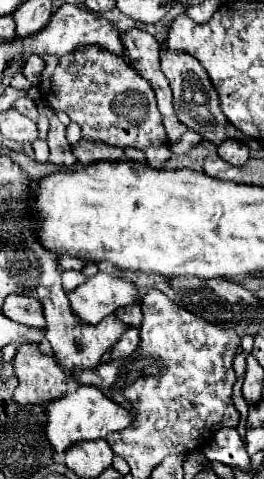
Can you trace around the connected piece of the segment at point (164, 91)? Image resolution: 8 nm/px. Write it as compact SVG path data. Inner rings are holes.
M133 28L133 30L127 30L125 34L121 34L121 40L123 40L123 52L129 58L129 62L133 64L133 68L137 68L141 72L141 76L145 76L149 80L151 88L155 90L159 112L163 116L173 116L175 110L173 110L171 88L159 68L157 38L149 32Z

